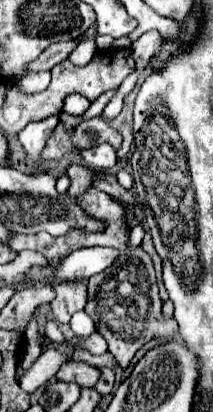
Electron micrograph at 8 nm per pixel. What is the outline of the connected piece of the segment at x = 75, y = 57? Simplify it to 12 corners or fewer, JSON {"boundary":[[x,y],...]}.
{"boundary":[[94,39],[80,41],[70,53],[76,65],[88,65],[98,47]]}

